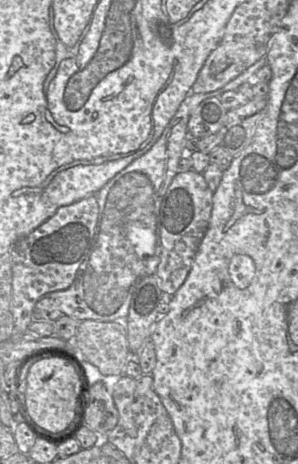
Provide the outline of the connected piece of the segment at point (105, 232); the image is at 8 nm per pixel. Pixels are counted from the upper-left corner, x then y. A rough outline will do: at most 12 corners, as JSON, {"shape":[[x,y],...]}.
{"shape":[[190,93],[156,143],[98,191],[72,284],[44,296],[78,322],[125,319],[186,153]]}

